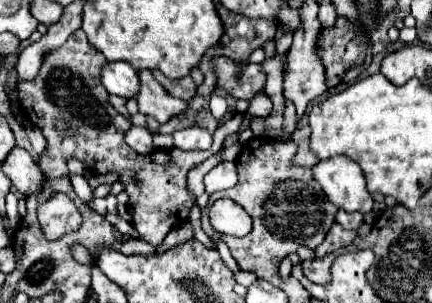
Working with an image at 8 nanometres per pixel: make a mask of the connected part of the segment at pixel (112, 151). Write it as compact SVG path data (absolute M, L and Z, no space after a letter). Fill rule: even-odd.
M79 30L69 36L67 44L59 48L59 52L51 52L51 56L47 56L35 80L23 80L23 84L17 84L23 110L27 110L29 120L43 132L47 140L47 150L39 158L39 168L43 170L43 176L47 180L59 178L67 174L67 162L75 158L97 174L117 172L120 176L119 182L129 194L133 228L137 230L141 240L159 246L173 228L189 222L195 198L187 188L187 172L213 156L223 146L223 140L229 134L239 132L247 112L235 112L231 120L223 122L213 132L213 146L205 152L185 152L179 148L171 148L137 154L125 142L125 132L131 128L131 120L119 114L109 104L109 94L99 84L99 68L105 62L105 56L101 56L101 52L89 44L85 32ZM57 124L69 124L69 128L59 130ZM135 178L139 180L139 186Z

